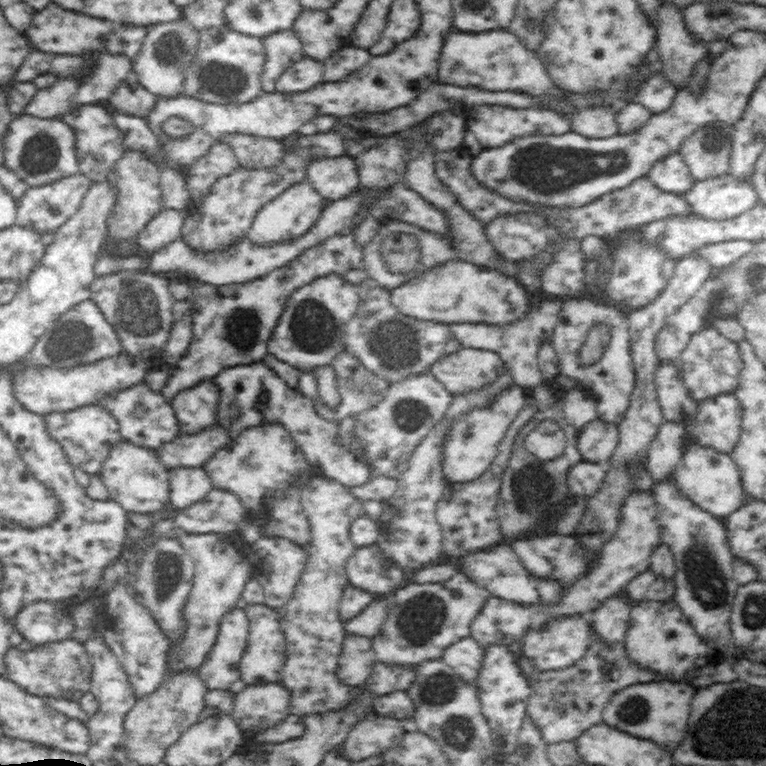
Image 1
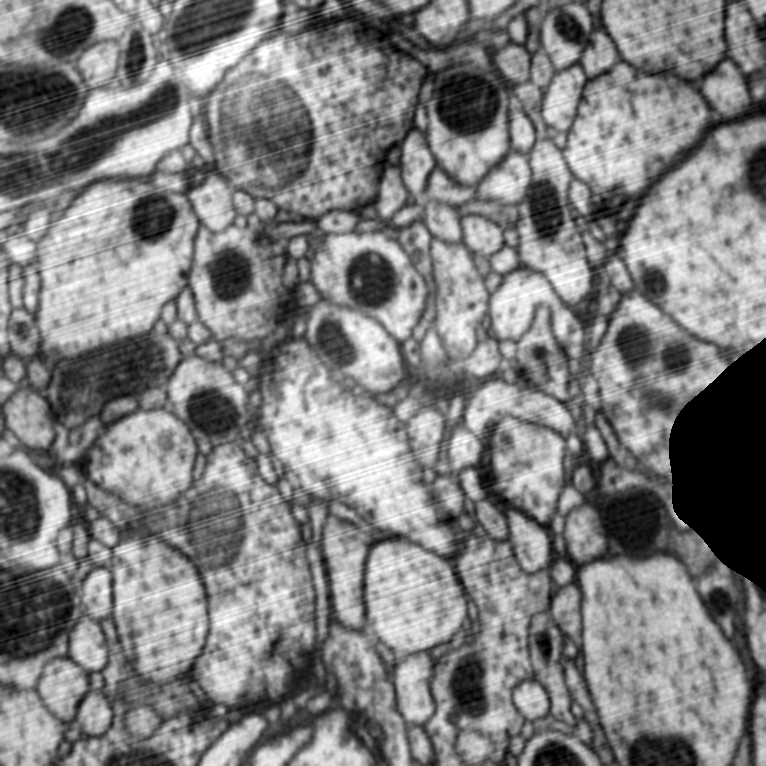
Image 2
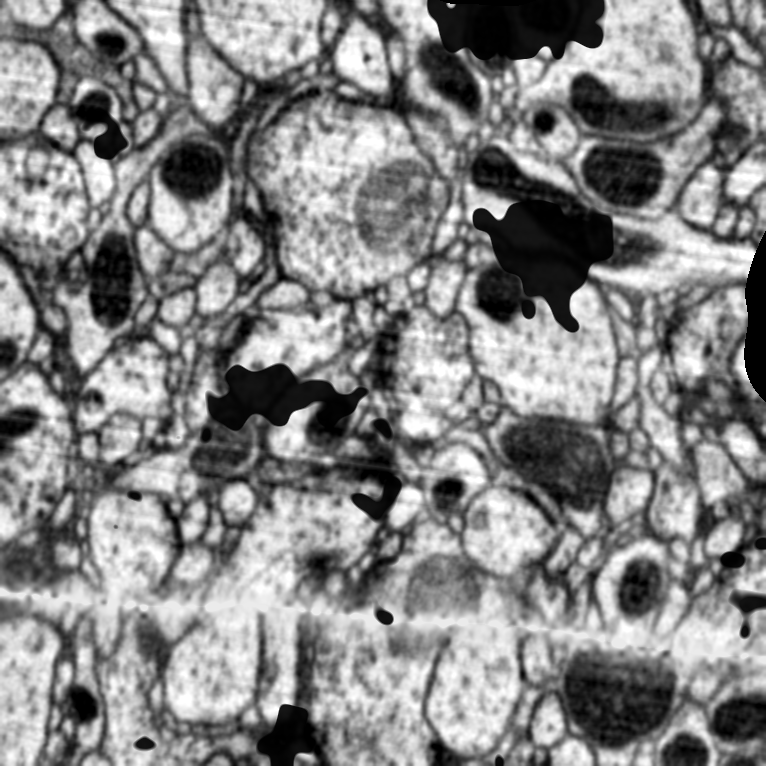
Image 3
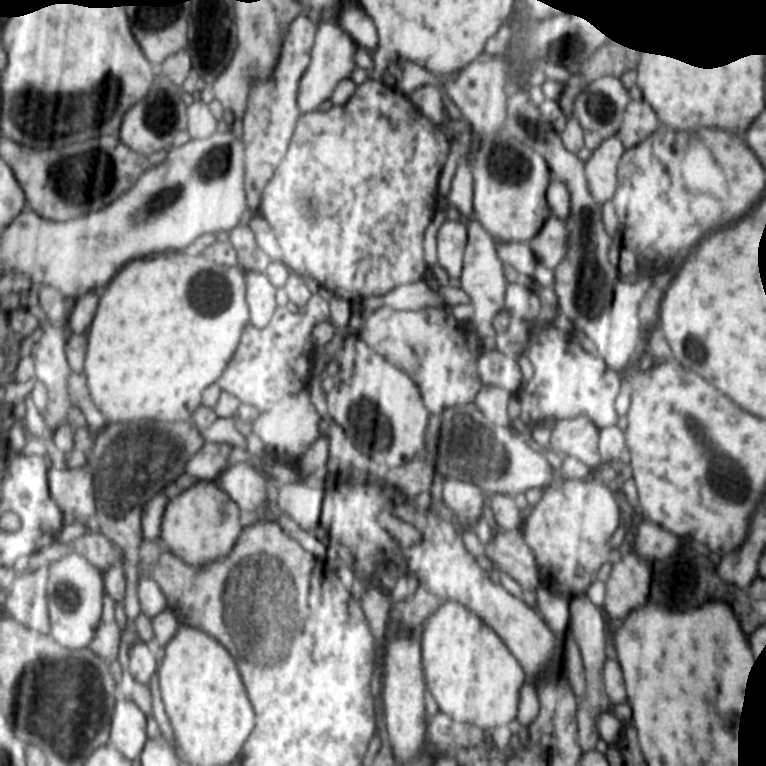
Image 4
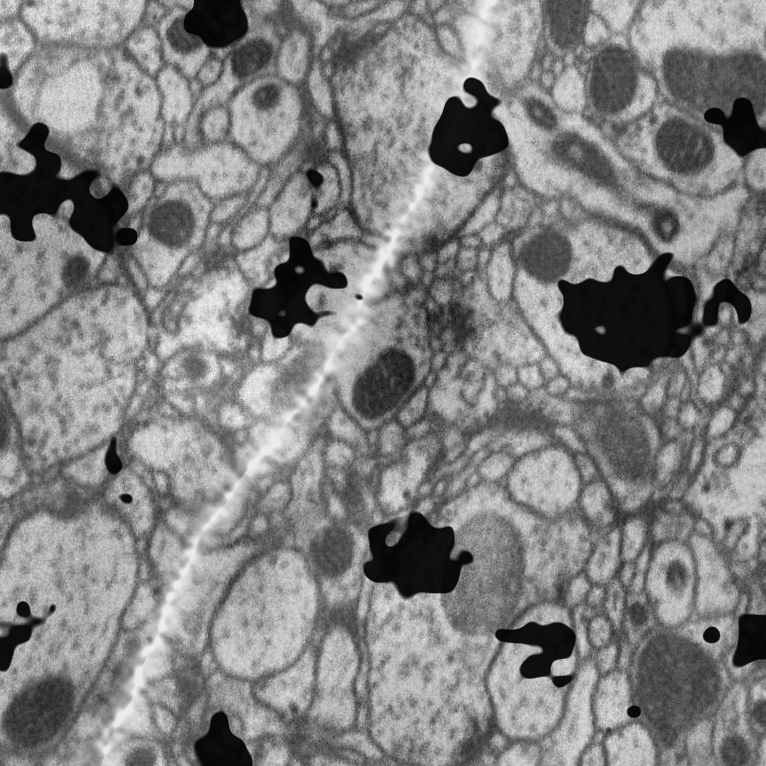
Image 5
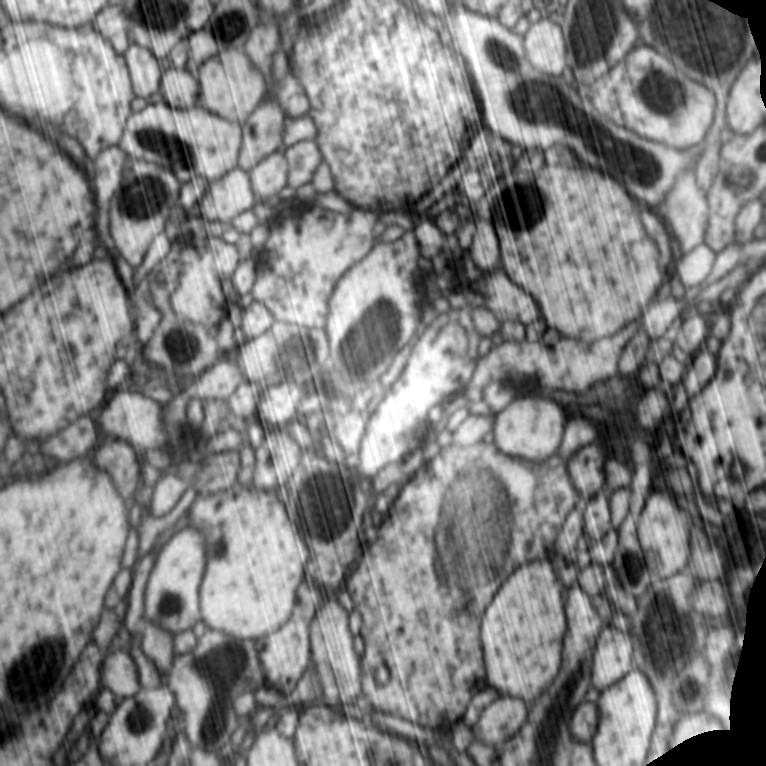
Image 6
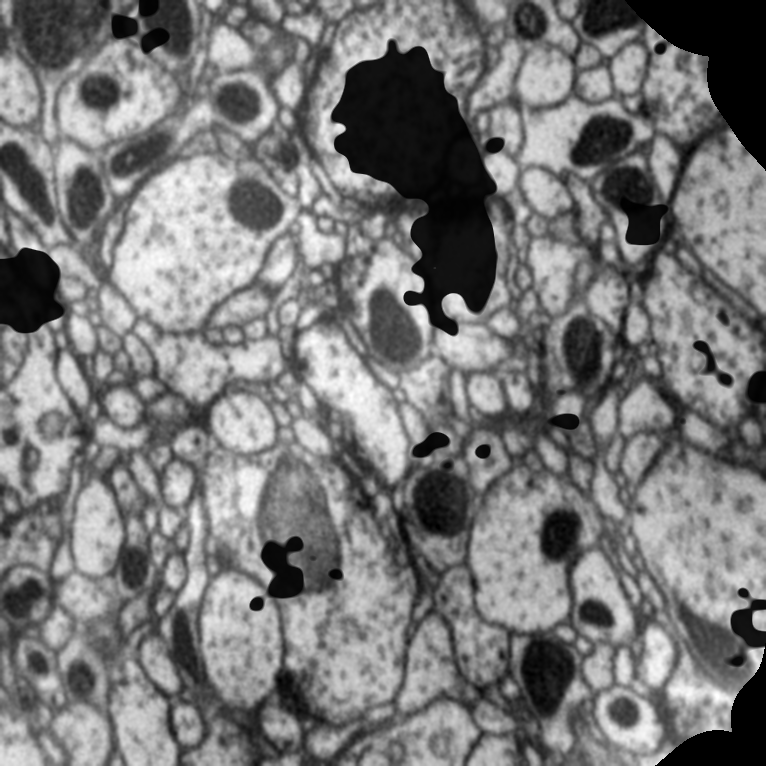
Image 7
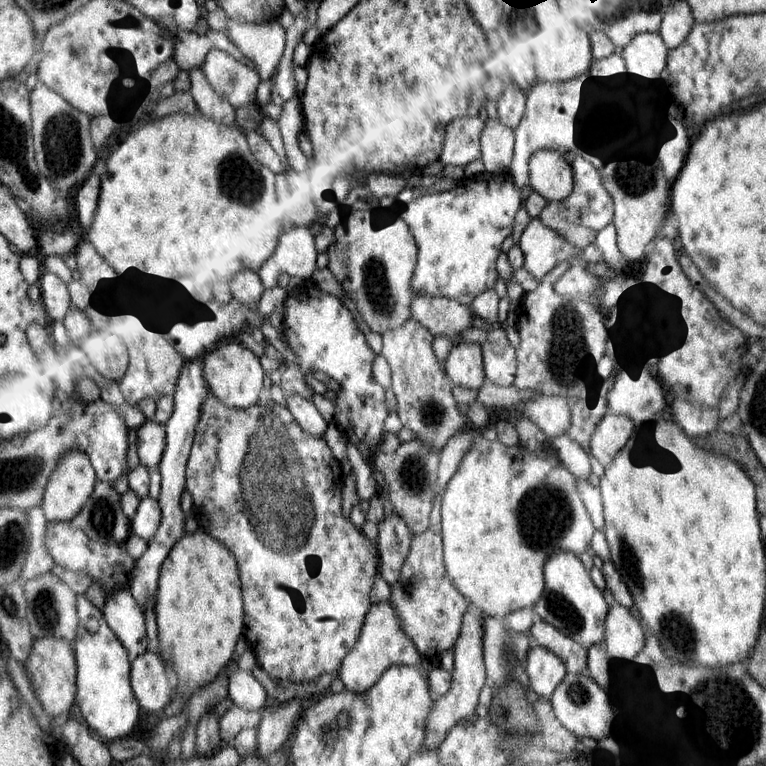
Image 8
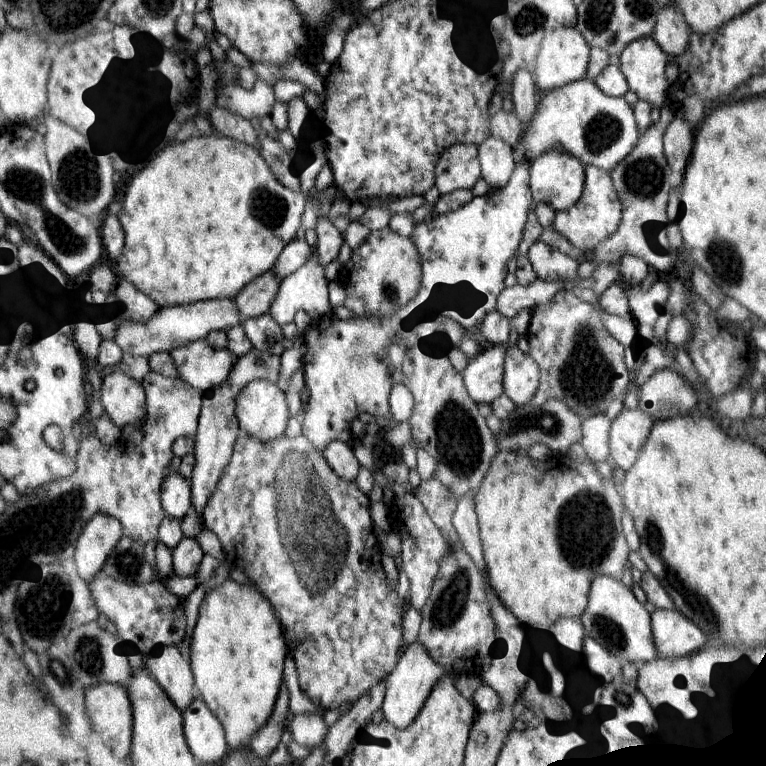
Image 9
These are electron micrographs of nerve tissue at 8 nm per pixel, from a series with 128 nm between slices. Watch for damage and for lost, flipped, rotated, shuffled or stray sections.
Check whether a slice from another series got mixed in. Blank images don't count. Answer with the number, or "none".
1

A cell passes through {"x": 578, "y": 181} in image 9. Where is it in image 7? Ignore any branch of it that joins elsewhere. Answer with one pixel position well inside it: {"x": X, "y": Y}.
{"x": 548, "y": 196}

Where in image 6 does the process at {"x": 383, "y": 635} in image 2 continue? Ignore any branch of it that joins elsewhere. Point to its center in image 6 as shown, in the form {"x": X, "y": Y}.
{"x": 255, "y": 559}

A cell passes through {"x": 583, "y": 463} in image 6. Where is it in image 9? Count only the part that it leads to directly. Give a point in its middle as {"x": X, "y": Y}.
{"x": 177, "y": 494}

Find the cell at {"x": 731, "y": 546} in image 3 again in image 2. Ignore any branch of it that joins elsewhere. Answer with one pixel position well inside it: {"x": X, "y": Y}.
{"x": 24, "y": 507}

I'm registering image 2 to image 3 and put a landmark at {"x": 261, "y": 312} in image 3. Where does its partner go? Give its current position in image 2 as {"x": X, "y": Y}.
{"x": 399, "y": 236}

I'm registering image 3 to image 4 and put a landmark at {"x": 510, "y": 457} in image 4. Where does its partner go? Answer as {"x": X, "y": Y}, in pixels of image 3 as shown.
{"x": 189, "y": 457}

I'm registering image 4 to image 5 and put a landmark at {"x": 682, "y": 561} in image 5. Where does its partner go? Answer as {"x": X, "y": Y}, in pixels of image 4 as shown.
{"x": 64, "y": 584}

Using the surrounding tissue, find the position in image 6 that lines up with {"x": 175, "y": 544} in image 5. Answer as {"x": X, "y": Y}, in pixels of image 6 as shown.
{"x": 156, "y": 520}

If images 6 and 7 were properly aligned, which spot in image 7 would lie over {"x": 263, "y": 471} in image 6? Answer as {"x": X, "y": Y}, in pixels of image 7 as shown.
{"x": 502, "y": 471}

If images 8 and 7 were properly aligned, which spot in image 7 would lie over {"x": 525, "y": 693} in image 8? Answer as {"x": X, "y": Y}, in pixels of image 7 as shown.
{"x": 570, "y": 708}

